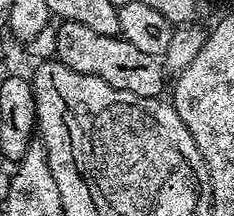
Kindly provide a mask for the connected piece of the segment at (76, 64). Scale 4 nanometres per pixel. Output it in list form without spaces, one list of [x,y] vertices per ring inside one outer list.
[[[62,20],[56,26],[57,37],[53,40],[54,46],[57,47],[56,59],[71,66],[71,70],[79,74],[91,74],[95,78],[103,78],[103,82],[115,86],[115,90],[127,90],[143,98],[160,97],[164,93],[161,92],[164,88],[166,91],[167,69],[158,57],[131,46],[131,42],[122,40],[120,36],[99,34],[96,30],[83,26],[83,22]]]

